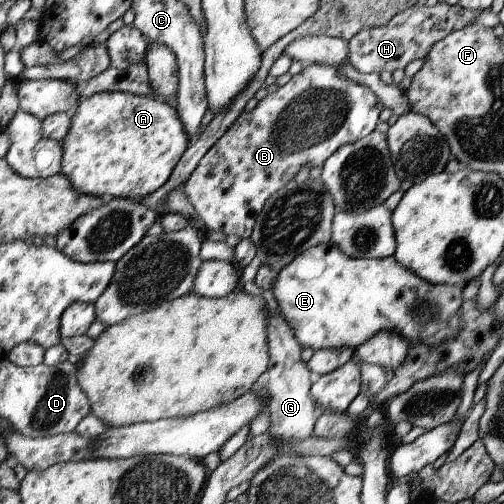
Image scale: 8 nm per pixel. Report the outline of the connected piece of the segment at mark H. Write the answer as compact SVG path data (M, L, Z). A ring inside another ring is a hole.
M438 2L434 6L411 6L390 19L388 24L378 28L364 28L349 40L348 62L364 74L382 74L404 70L410 62L426 58L436 42L440 42L452 32L476 24L480 9L464 10L460 4L450 5Z

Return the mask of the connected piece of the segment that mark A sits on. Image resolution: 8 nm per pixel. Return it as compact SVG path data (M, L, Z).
M100 92L81 99L71 111L70 130L62 140L62 168L60 173L68 178L74 190L80 194L103 199L144 199L168 182L180 158L188 148L188 133L180 120L174 104L160 98L134 95L128 92Z

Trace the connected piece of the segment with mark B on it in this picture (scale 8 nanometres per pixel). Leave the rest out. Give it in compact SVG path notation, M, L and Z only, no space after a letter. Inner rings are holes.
M318 63L305 64L303 70L292 76L287 84L278 87L275 92L268 93L262 100L258 101L256 107L252 109L251 112L242 112L236 119L236 122L220 136L218 142L212 144L212 148L204 154L202 160L200 160L197 167L194 169L194 172L190 175L190 178L184 183L184 194L186 194L186 198L188 198L192 206L194 206L199 220L202 220L210 231L222 232L222 234L225 235L234 234L234 236L241 236L242 239L252 237L255 224L258 222L259 214L263 211L264 203L266 203L271 196L274 196L276 192L282 190L284 184L288 184L288 182L294 179L294 176L298 174L301 168L306 166L310 168L322 166L340 146L356 142L368 136L368 134L376 128L378 118L380 118L380 113L383 109L384 106L382 102L380 102L376 94L374 94L370 88L338 73L337 68Z

